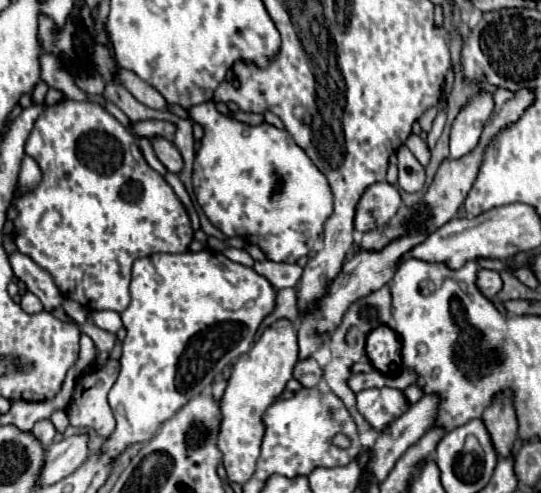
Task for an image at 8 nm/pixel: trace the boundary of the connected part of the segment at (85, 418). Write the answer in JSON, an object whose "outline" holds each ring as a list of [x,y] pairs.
{"outline":[[[108,360],[106,366],[88,370],[76,384],[72,400],[66,408],[70,424],[94,428],[102,438],[114,432],[114,416],[108,404],[108,392],[114,386],[120,372],[120,364]]]}

